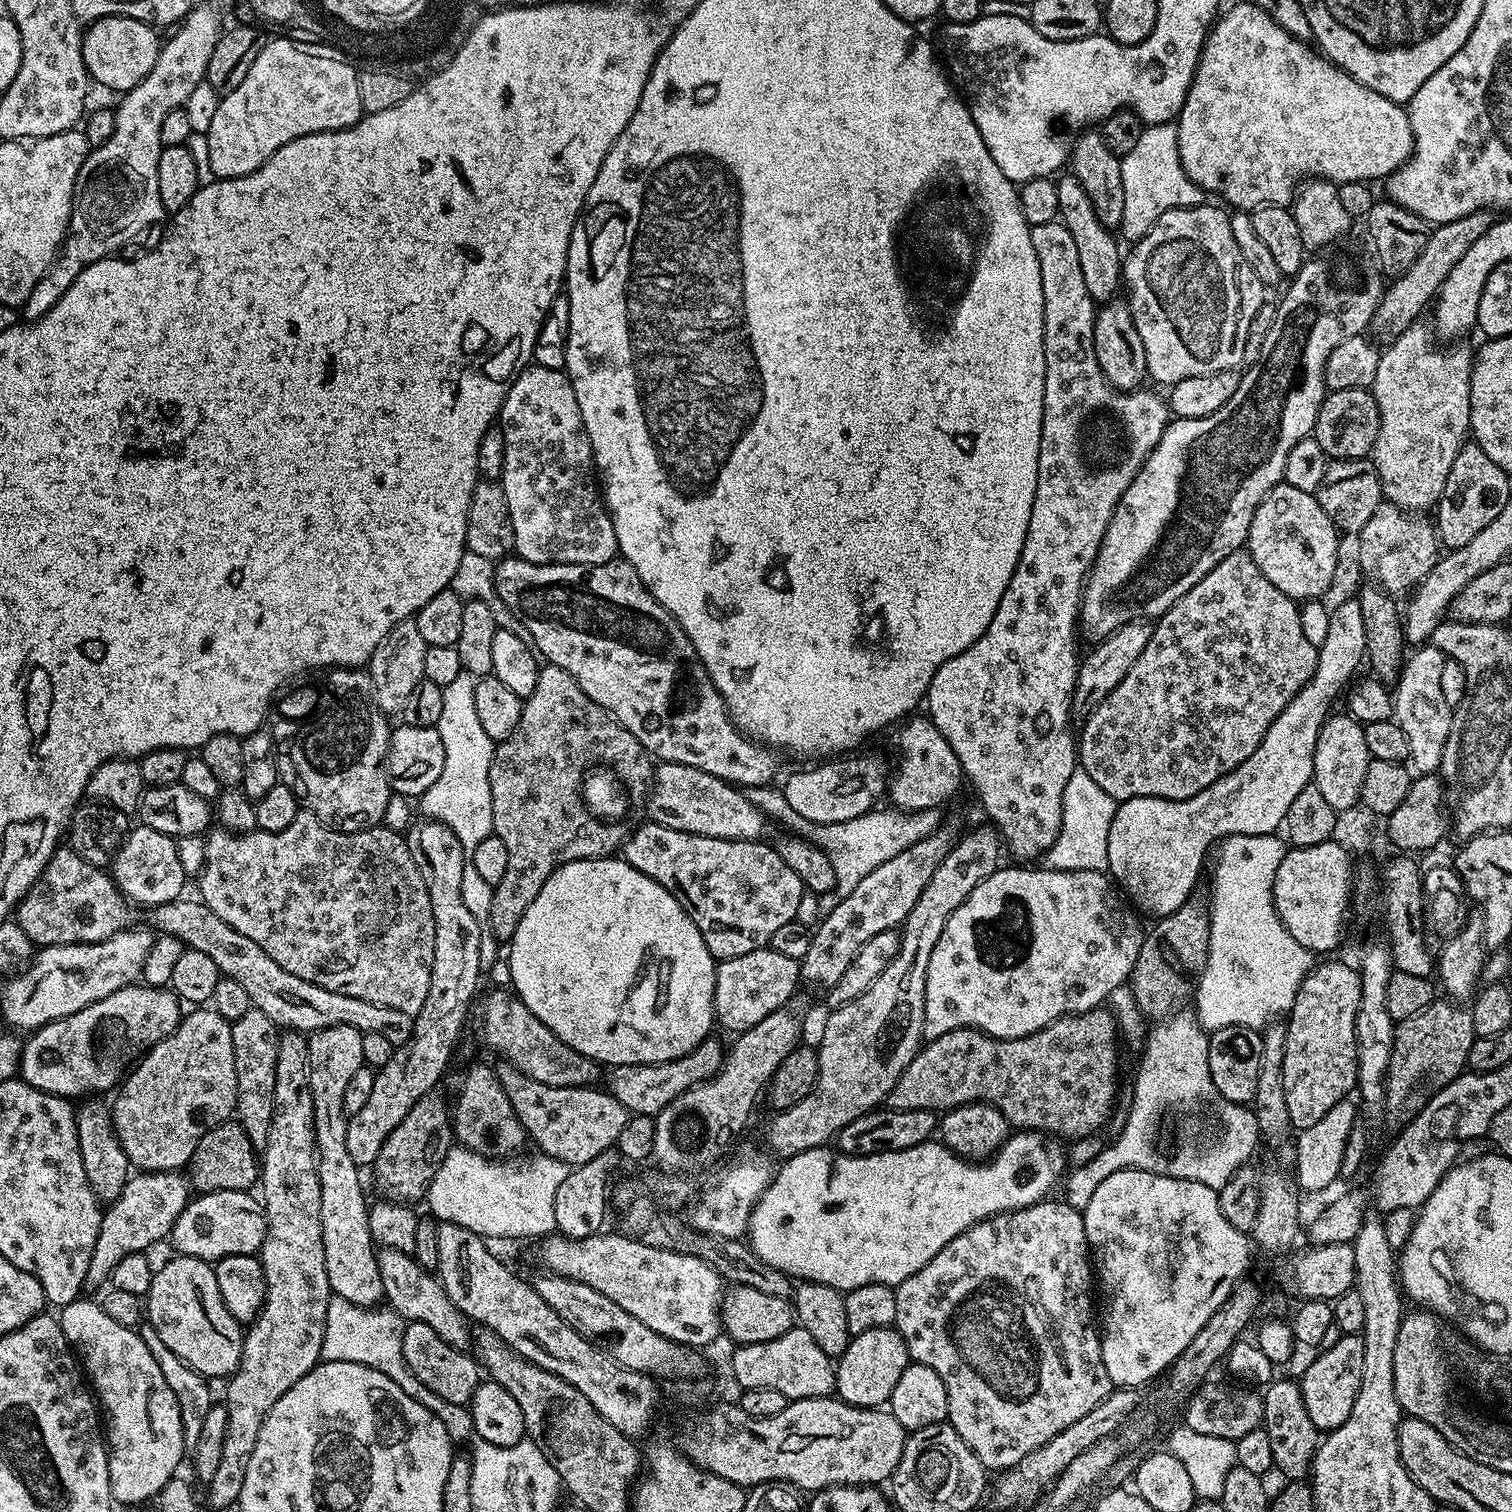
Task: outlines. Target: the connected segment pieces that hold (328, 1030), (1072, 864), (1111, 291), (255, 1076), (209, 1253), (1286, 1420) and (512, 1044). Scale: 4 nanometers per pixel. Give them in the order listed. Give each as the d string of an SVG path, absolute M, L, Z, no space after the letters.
M350 1025L326 1026L308 1036L308 1061L310 1062L310 1090L314 1098L314 1134L316 1135L316 1158L318 1160L318 1182L322 1190L322 1250L326 1254L326 1278L333 1293L354 1306L363 1308L377 1307L384 1300L382 1274L376 1261L377 1245L370 1234L368 1221L369 1201L364 1201L364 1184L360 1181L358 1165L350 1158L350 1149L346 1146L346 1130L349 1113L344 1110L346 1085L350 1078L365 1067L362 1058L362 1038L364 1033Z
M1077 770L1074 774L1070 774L1070 782L1066 782L1066 790L1062 798L1060 833L1054 842L1054 846L1050 846L1047 852L1044 853L1043 863L1049 868L1062 870L1063 872L1073 872L1074 870L1104 872L1108 867L1106 838L1110 834L1110 822L1116 813L1116 806L1117 801L1112 800L1110 794L1106 794L1106 790L1102 790L1102 786L1098 786L1098 782L1094 782L1094 778L1090 778L1090 774L1086 774L1083 770Z
M1071 174L1064 175L1056 180L1060 207L1058 219L1066 226L1066 230L1070 230L1078 246L1078 263L1082 265L1082 278L1086 278L1086 290L1090 290L1093 301L1107 302L1122 288L1122 252L1120 256L1120 248L1116 245L1117 237L1113 229L1098 222L1098 214L1094 214L1094 206L1090 206L1090 198L1086 195L1086 190L1082 190L1080 181Z
M251 1007L237 1020L231 1021L234 1042L234 1070L236 1071L235 1119L246 1130L246 1136L257 1150L266 1146L270 1122L274 1114L274 1066L278 1066L278 1042L281 1029L266 1018L262 1010Z
M222 1190L221 1192L205 1192L189 1199L182 1214L178 1214L178 1222L174 1222L170 1244L176 1247L175 1251L179 1255L209 1262L215 1262L227 1256L251 1256L259 1253L262 1242L266 1238L266 1218L263 1203L257 1197L255 1200L252 1195L251 1191Z
M1273 1379L1262 1392L1264 1398L1264 1422L1266 1438L1270 1438L1270 1454L1273 1461L1278 1462L1278 1472L1289 1481L1304 1480L1311 1473L1312 1459L1316 1457L1316 1449L1320 1446L1321 1433L1317 1432L1314 1422L1310 1422L1310 1414L1306 1414L1306 1404L1302 1402L1299 1383L1293 1380Z
M492 992L484 1000L484 1013L480 1016L480 1032L484 1035L485 1042L500 1055L500 1058L513 1064L518 1071L529 1076L534 1082L542 1082L555 1088L582 1088L595 1085L602 1076L601 1065L586 1054L578 1054L574 1046L566 1046L566 1042L562 1042L562 1038L558 1038L554 1030L550 1030L542 1021L534 1018L534 1014L530 1014L530 1010L520 1001L519 996L508 992Z

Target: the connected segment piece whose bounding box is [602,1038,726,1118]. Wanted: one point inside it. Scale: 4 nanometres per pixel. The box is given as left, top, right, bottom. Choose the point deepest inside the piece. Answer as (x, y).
(642, 1089)

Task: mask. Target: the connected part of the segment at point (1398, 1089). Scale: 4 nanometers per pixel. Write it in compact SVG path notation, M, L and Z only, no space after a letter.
M1448 998L1433 1000L1426 1010L1399 1021L1394 1034L1388 1074L1384 1077L1384 1106L1387 1115L1407 1122L1424 1107L1429 1096L1444 1088L1468 1068L1470 1046L1476 1041L1472 1013Z

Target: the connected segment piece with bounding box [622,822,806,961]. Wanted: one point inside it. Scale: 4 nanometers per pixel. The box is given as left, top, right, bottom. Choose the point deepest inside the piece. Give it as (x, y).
(739, 893)

